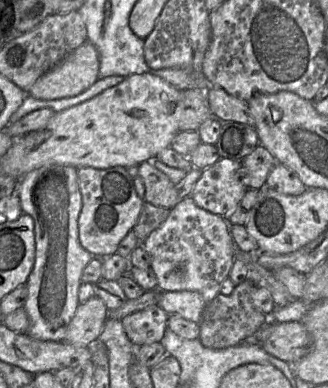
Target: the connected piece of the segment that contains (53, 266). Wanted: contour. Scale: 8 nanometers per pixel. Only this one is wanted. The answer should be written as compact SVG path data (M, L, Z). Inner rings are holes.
M45 165L18 180L17 195L23 213L34 220L35 262L26 282L28 296L24 309L29 318L26 334L41 341L64 341L67 328L78 307L78 290L85 266L98 256L85 250L78 238L78 218L82 208L82 197L78 185L78 169L68 165Z

